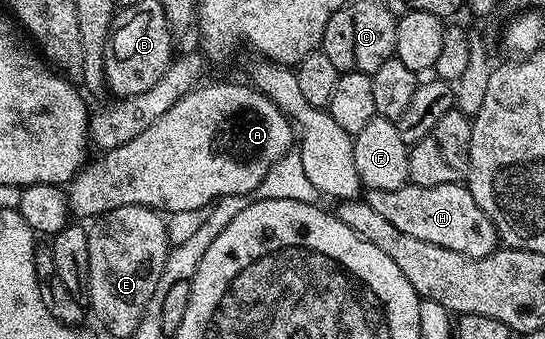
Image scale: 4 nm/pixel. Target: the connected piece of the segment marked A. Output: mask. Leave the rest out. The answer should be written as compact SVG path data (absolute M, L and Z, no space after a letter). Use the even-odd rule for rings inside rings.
M213 82L210 86L205 85L198 85L190 90L188 94L183 95L174 106L167 108L167 112L163 112L163 116L159 116L159 120L155 120L155 124L151 124L151 128L147 128L147 132L139 132L139 136L135 136L135 140L127 140L127 144L119 144L119 148L106 150L100 156L97 156L101 158L95 159L94 162L92 159L88 164L82 166L81 171L75 175L73 181L68 183L67 186L70 215L77 220L85 220L81 218L96 220L101 215L111 212L120 206L149 206L152 210L170 215L177 212L187 212L188 209L206 209L210 203L223 196L233 196L235 194L242 196L252 195L256 187L264 180L268 170L281 157L294 149L294 123L263 92L257 90L253 85L244 84L244 86L240 86L237 82Z

